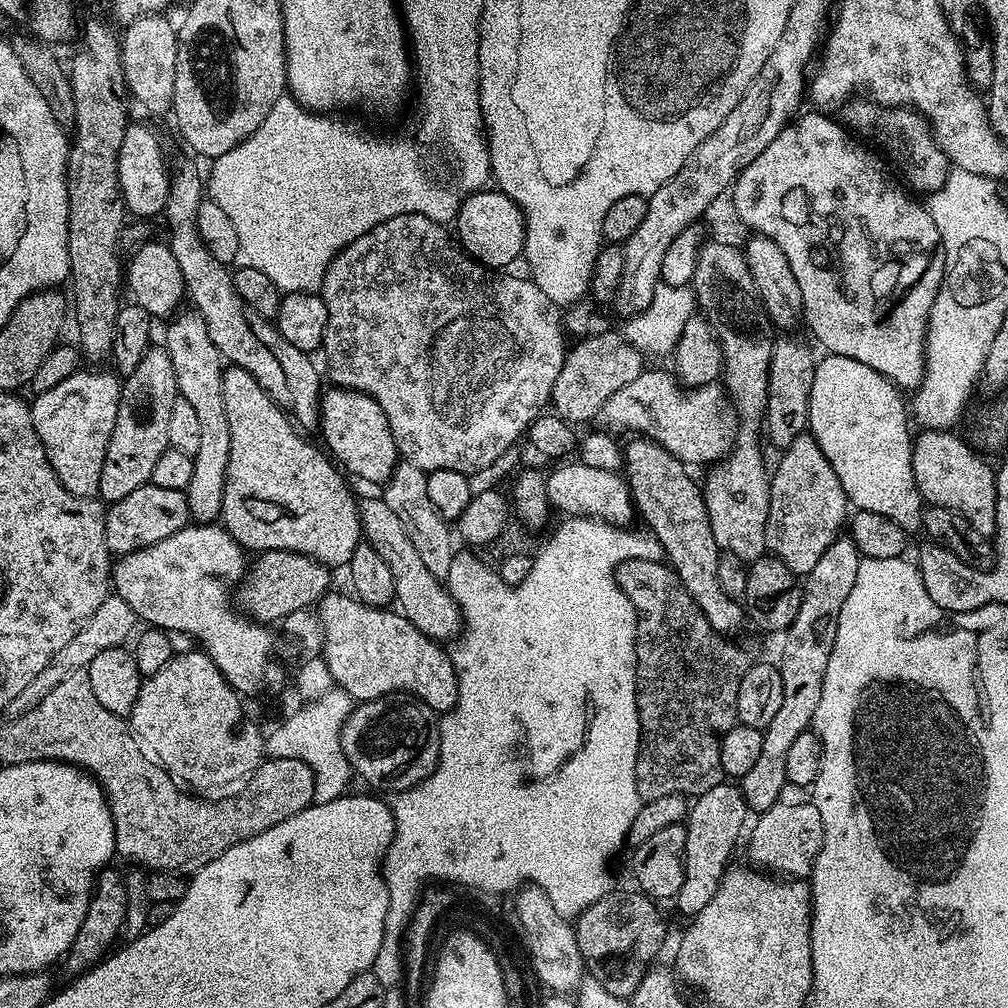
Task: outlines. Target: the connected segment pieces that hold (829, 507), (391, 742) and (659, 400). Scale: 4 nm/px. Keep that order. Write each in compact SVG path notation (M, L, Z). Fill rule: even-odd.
M810 434L794 438L790 446L783 449L780 461L770 476L768 493L770 494L770 510L766 518L767 551L780 557L797 577L803 578L818 558L826 554L826 546L841 535L843 526L850 516L850 505L842 490L842 482L838 482L838 474L834 474L834 466L826 462L826 454L818 446L818 442Z
M392 692L389 696L361 700L346 718L346 722L342 726L340 741L342 750L357 777L361 776L366 783L381 788L381 790L376 789L381 793L388 792L384 794L405 792L407 788L420 784L436 769L436 763L440 757L438 714L425 700L409 696L406 692Z
M651 368L640 372L638 378L634 378L634 382L626 382L622 390L610 394L610 398L606 398L600 412L595 416L595 423L612 434L632 432L628 434L639 434L641 437L658 442L658 446L670 450L670 454L674 454L674 458L678 458L686 466L715 465L732 448L734 433L738 428L733 413L724 412L724 404L726 408L725 389L719 383L713 382L698 384L685 390L671 371L663 372L660 368Z

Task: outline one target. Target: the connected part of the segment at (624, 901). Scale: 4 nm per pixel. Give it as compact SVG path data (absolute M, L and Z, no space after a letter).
M639 890L631 891L609 892L574 920L578 949L587 971L610 994L621 998L630 998L638 990L648 969L657 963L656 955L664 944L664 920L656 909L659 908L657 901Z

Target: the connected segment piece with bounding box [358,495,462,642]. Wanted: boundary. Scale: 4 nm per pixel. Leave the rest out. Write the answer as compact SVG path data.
M368 496L359 501L360 530L363 539L382 557L382 562L390 566L390 574L394 574L395 603L399 611L422 634L437 642L455 641L462 631L460 607L448 592L445 581L441 577L430 574L430 566L422 563L422 557L410 542L410 534L406 534L406 526L390 506L379 496Z

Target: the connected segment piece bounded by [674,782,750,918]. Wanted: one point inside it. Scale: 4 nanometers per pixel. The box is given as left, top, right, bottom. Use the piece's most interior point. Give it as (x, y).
(715, 821)

